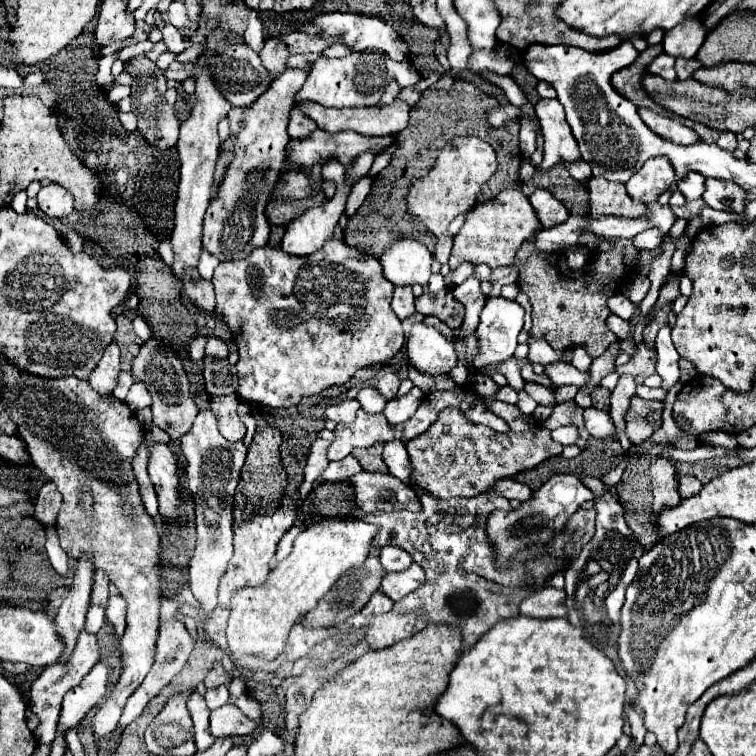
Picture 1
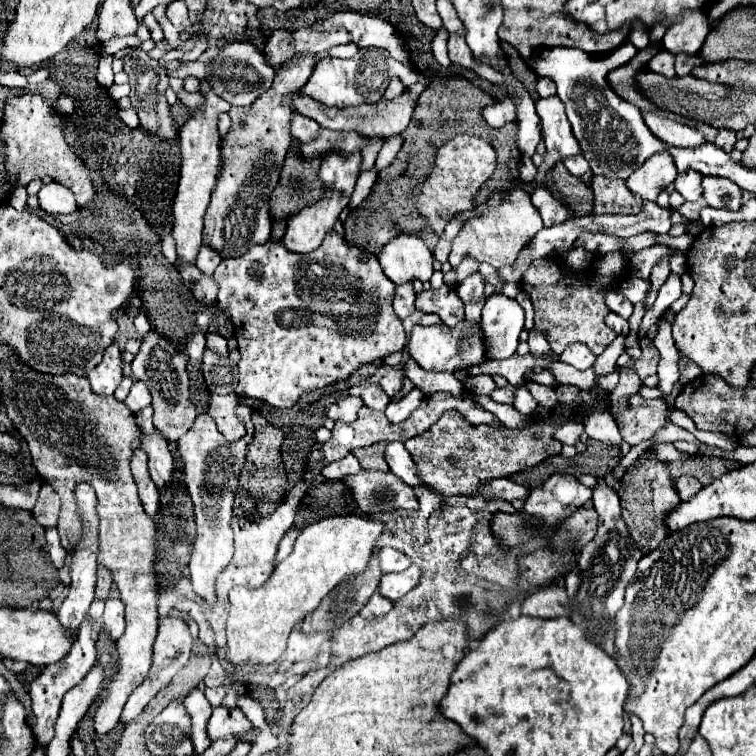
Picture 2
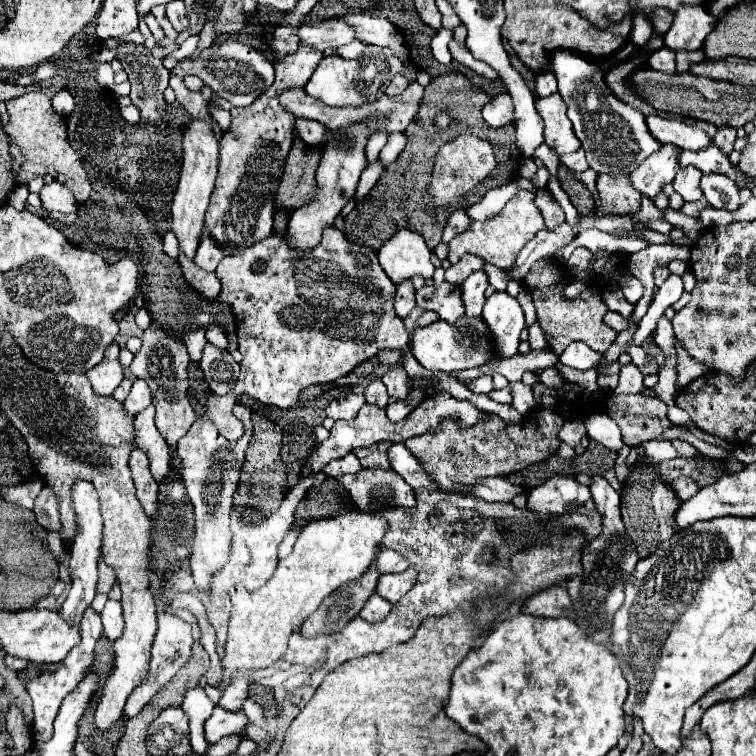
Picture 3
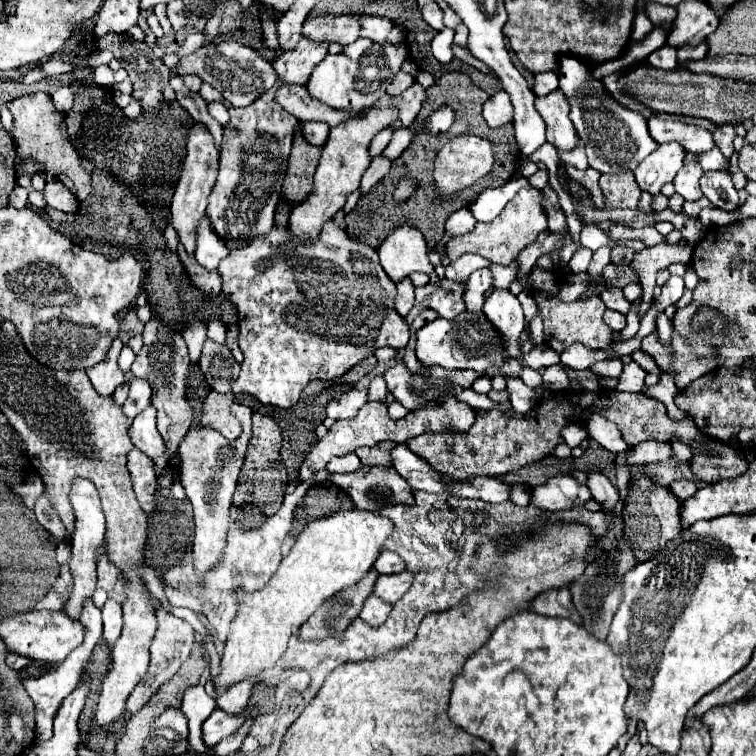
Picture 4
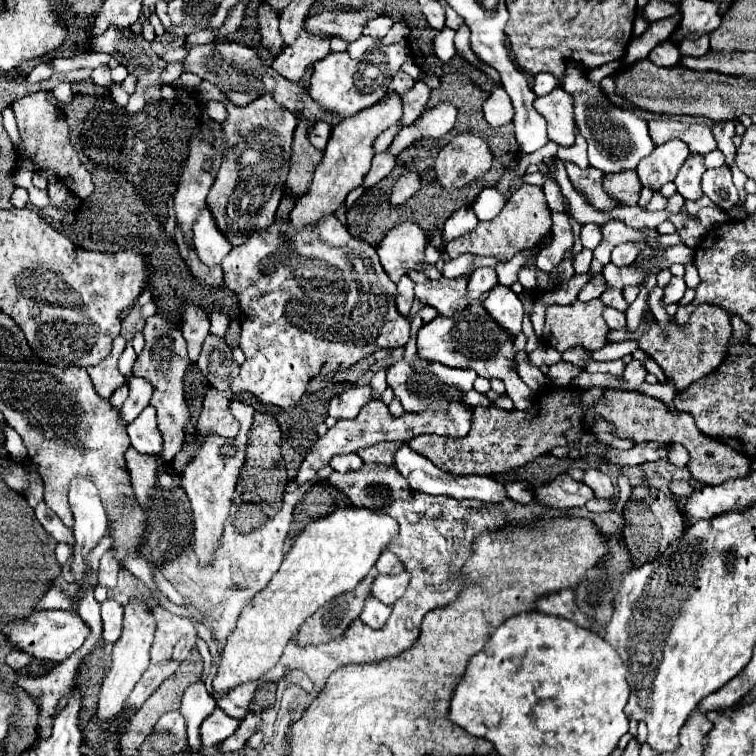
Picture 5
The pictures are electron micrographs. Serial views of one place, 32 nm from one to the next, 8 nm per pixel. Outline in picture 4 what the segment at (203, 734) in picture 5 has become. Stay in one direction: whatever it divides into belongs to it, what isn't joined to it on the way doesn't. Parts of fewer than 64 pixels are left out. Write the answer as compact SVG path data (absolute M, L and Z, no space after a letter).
M216 708L210 718L202 724L202 736L204 736L204 744L208 748L216 746L220 740L224 740L226 736L234 734L242 722L246 720L246 716L232 716L232 714L226 714L224 710Z

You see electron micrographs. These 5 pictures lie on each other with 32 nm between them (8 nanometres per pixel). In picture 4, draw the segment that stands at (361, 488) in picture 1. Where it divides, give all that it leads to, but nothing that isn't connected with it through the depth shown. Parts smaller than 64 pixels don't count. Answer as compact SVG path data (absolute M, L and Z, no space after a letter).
M362 466L350 474L330 474L330 480L362 510L380 510L394 502L412 504L414 500L412 488L408 488L408 482L392 466Z

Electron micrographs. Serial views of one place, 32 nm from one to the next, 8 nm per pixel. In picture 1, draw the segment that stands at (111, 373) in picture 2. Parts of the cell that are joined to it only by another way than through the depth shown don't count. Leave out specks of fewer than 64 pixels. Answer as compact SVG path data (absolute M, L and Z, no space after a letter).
M112 342L106 350L98 366L90 374L90 386L98 394L112 394L116 384L118 384L118 374L120 374L120 346Z

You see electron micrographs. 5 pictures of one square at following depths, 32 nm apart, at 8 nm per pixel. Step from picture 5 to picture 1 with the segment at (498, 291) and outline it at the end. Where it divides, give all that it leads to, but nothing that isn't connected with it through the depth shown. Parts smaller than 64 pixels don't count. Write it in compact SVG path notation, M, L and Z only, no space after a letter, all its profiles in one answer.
M488 298L480 314L480 324L476 330L480 356L472 362L474 368L486 364L496 364L508 360L516 346L518 334L524 326L524 308L516 300Z

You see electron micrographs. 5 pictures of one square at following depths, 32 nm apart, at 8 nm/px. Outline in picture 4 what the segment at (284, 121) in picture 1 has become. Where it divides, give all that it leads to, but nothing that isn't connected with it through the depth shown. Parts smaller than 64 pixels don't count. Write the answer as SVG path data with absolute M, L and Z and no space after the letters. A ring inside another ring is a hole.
M306 36L300 38L296 48L284 50L274 62L274 70L278 72L280 80L288 84L306 84L314 66L328 54L328 44L320 44L308 40ZM264 92L258 100L254 100L246 108L228 108L230 122L224 126L224 142L220 148L220 170L218 180L208 196L208 216L212 220L212 226L224 240L240 240L248 242L252 236L260 236L262 232L268 232L274 226L274 212L280 202L280 190L286 176L290 146L294 138L294 130L298 126L298 120L286 112L276 100L274 92Z

